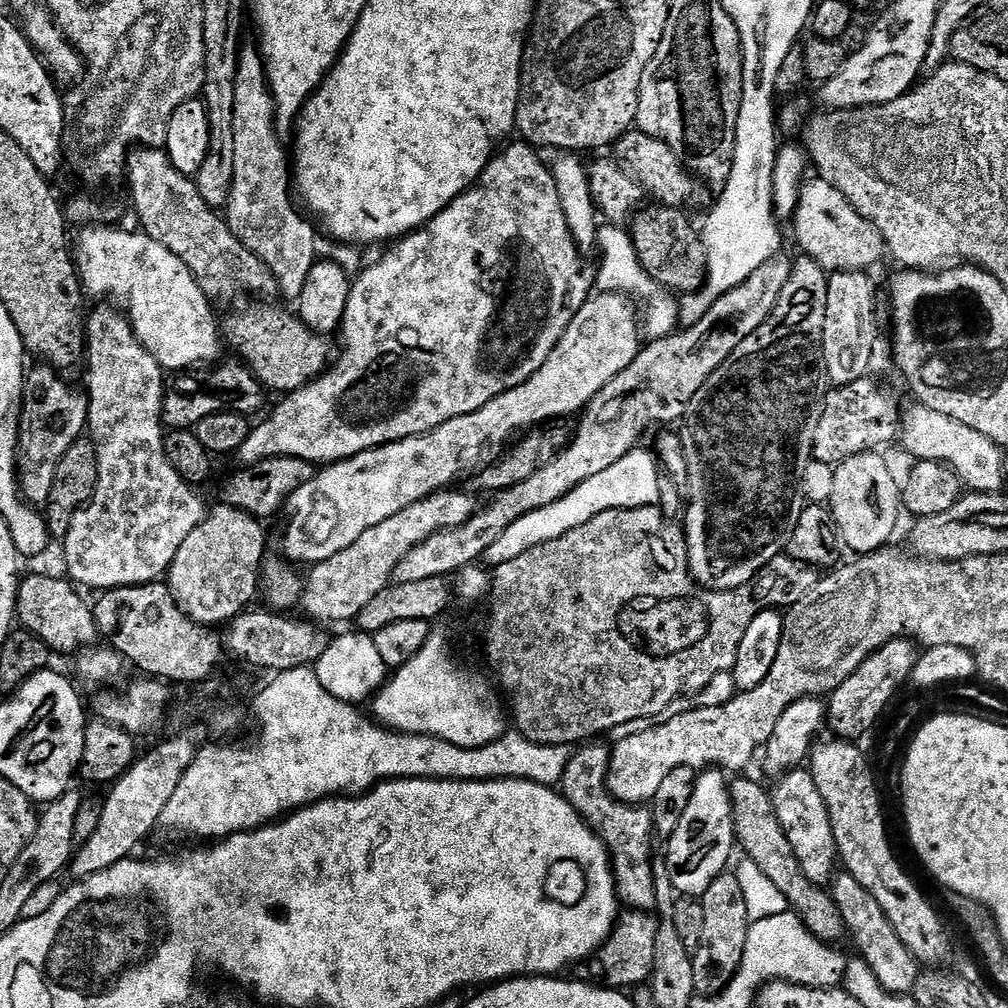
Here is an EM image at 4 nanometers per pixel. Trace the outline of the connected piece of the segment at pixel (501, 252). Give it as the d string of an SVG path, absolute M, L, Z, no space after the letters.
M526 142L512 144L506 150L501 149L489 161L483 173L471 188L456 196L448 207L428 221L423 228L405 235L377 264L372 264L360 277L351 281L348 289L348 301L342 321L344 332L344 353L335 357L334 363L323 376L302 386L297 392L289 392L284 400L260 425L253 427L248 437L241 439L240 464L247 466L259 460L271 460L277 456L289 456L306 460L313 466L327 466L338 460L349 460L360 452L379 448L382 444L392 444L395 440L405 440L411 436L420 436L432 432L447 420L476 412L495 396L517 388L536 373L550 358L554 346L561 340L562 334L569 328L570 322L577 316L578 310L591 297L594 276L582 270L583 259L579 248L570 234L569 224L558 198L556 180L549 167L538 156L539 151Z

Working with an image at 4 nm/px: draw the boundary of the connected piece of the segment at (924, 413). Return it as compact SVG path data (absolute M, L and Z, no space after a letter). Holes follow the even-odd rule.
M916 406L913 412L905 413L902 420L902 441L910 455L917 461L938 460L949 468L955 469L969 489L978 492L999 492L1004 484L1004 456L1001 445L990 438L978 434L952 417L935 413L923 406ZM969 484L969 486L968 486Z

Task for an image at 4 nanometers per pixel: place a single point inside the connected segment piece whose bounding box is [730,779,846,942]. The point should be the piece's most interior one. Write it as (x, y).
(759, 830)

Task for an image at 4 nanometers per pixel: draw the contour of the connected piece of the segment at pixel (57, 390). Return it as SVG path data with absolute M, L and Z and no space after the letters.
M36 366L27 373L24 382L23 412L20 415L20 440L16 452L16 475L21 497L32 506L47 505L54 474L62 454L85 435L88 428L88 397L83 391L71 388L57 369Z

